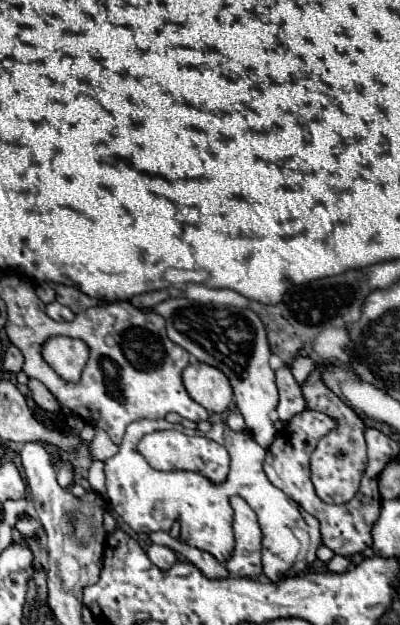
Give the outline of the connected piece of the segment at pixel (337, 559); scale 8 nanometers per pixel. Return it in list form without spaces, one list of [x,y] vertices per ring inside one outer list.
[[[335,555],[335,557],[327,563],[329,571],[333,571],[333,573],[343,573],[343,571],[349,569],[349,565],[351,565],[351,559],[349,559],[349,557],[343,557],[343,555]]]

